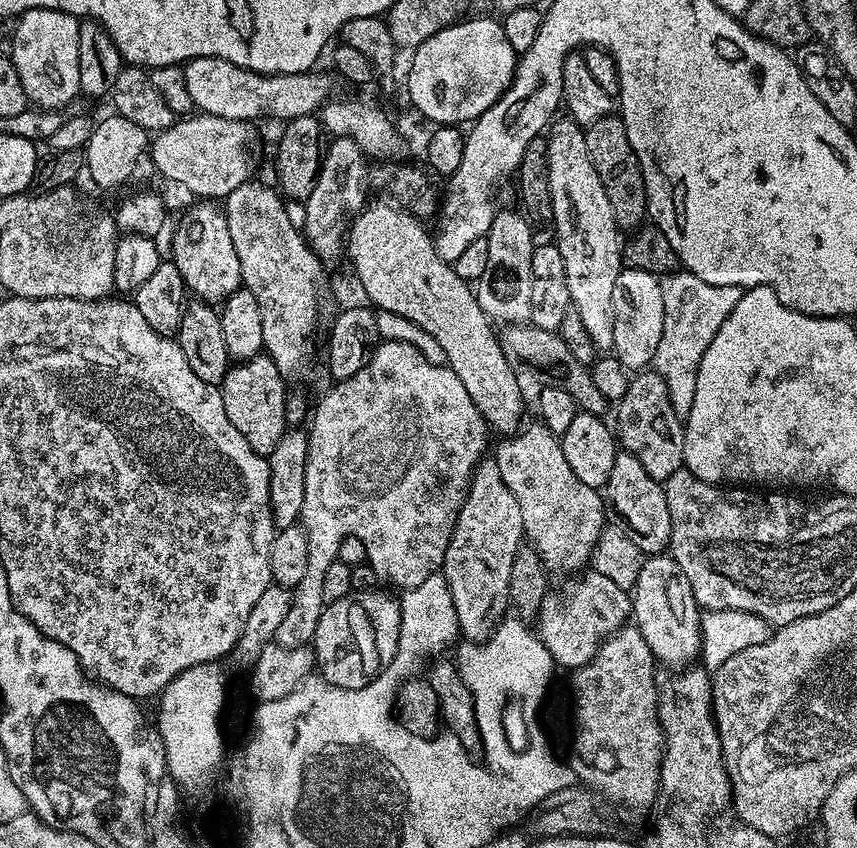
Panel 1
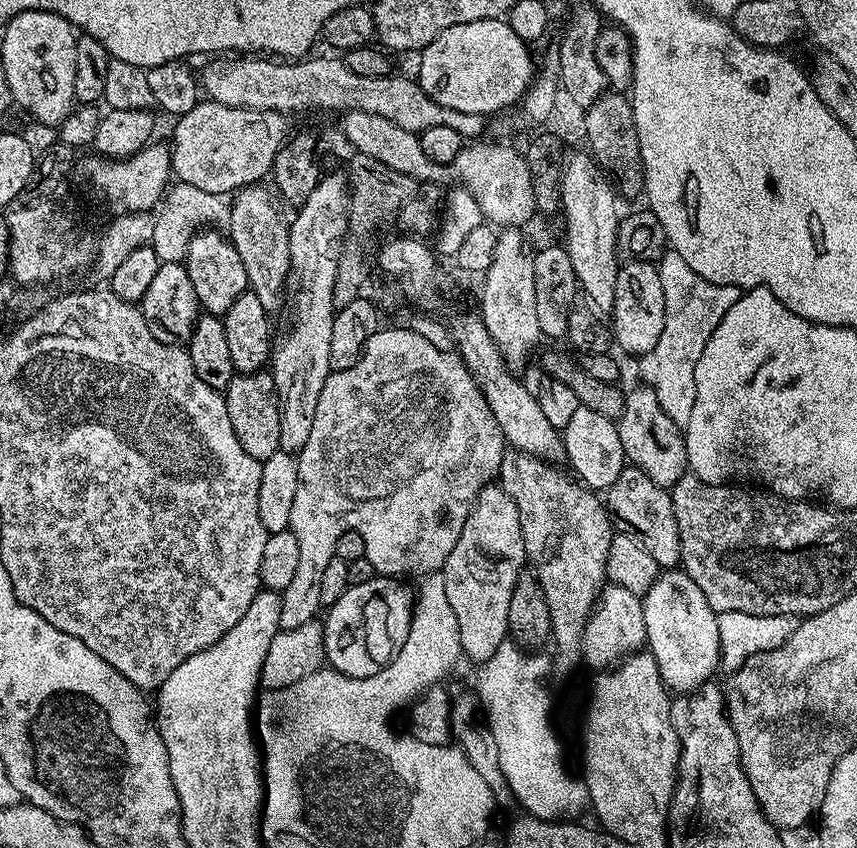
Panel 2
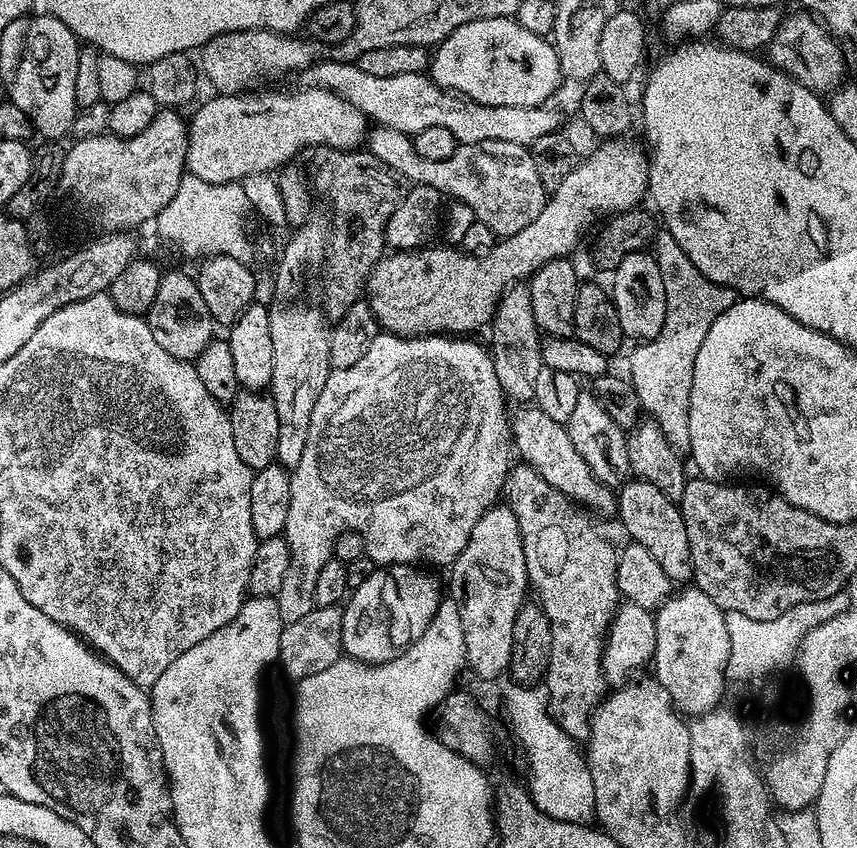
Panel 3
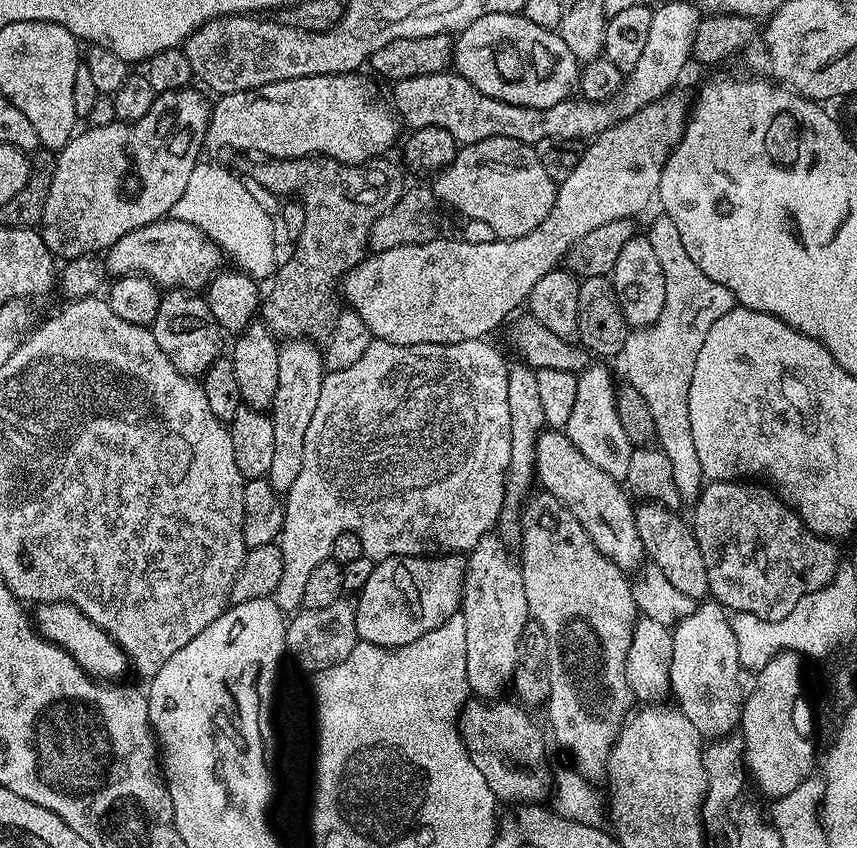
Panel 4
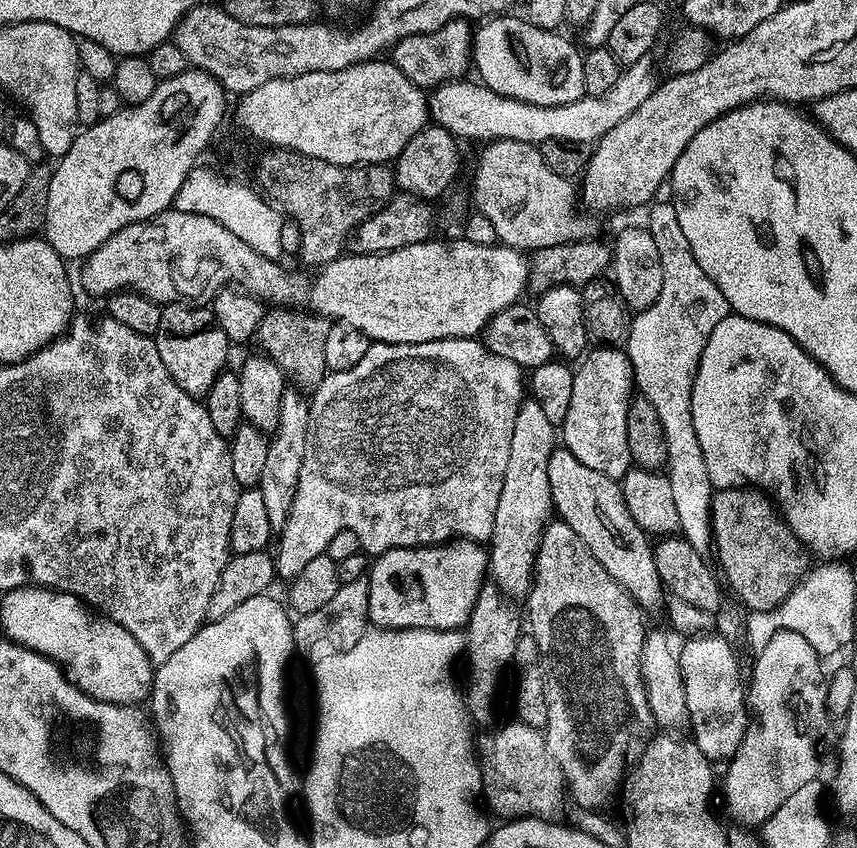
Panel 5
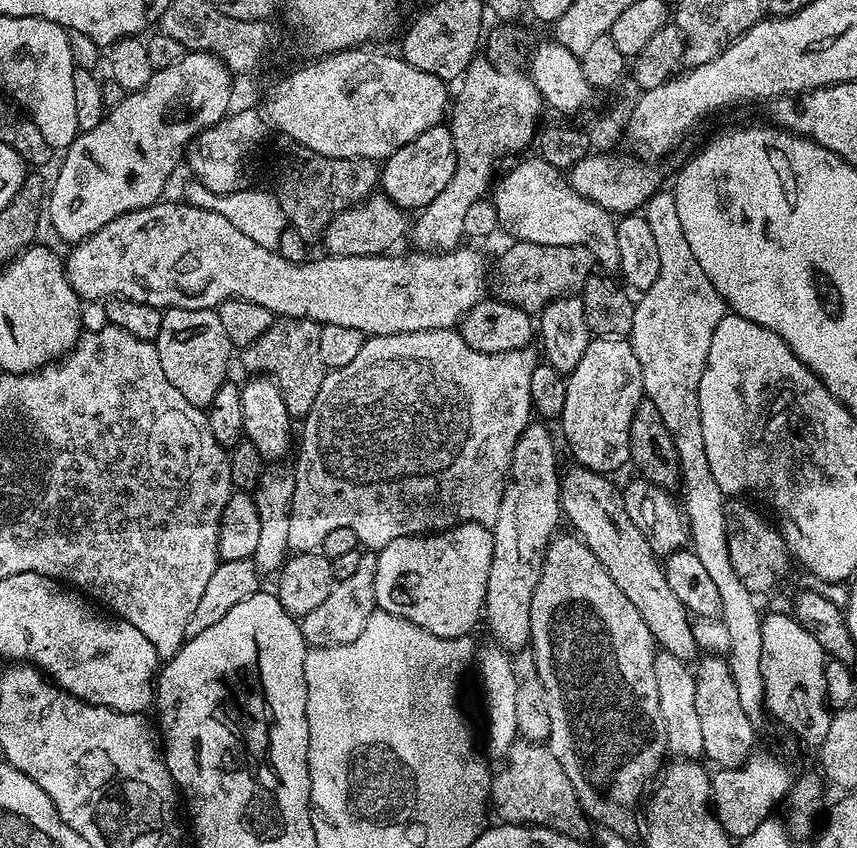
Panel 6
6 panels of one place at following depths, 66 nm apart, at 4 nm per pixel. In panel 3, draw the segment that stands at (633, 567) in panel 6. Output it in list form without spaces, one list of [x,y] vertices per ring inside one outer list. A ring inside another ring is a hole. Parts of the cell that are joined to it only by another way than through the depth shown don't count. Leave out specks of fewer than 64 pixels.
[[[520,406],[511,413],[510,423],[512,425],[512,442],[519,459],[523,463],[529,464],[535,472],[542,474],[550,486],[562,490],[562,494],[569,496],[571,500],[588,509],[593,514],[599,512],[616,512],[617,493],[608,488],[586,466],[582,454],[574,447],[574,442],[570,442],[570,434],[567,427],[562,422],[554,422],[554,418],[549,418],[547,414],[542,414],[542,410],[535,406]]]

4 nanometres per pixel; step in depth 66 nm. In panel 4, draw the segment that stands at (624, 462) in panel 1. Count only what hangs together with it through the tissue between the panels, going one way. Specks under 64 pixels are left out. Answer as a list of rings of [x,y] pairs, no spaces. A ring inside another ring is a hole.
[[[644,502],[641,505],[636,508],[636,525],[645,557],[666,574],[666,579],[678,589],[678,594],[686,594],[686,598],[697,602],[703,601],[709,595],[706,562],[702,562],[702,550],[694,538],[691,523],[678,513],[663,508],[663,503]]]

